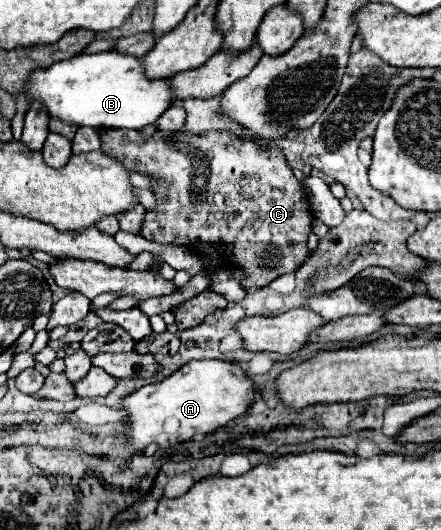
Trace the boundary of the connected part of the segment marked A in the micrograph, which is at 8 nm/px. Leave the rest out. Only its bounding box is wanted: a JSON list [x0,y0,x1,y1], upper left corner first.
[121,360,253,454]

